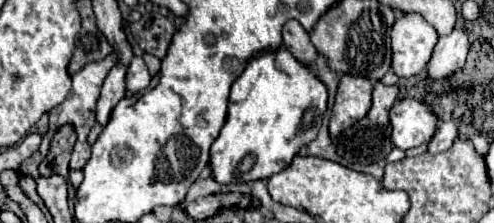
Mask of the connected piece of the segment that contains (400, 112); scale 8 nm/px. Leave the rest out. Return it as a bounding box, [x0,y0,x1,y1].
[391,97,439,151]

